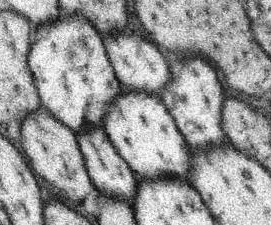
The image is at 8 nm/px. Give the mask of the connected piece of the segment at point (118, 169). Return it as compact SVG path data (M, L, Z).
M92 126L75 135L80 153L82 154L86 173L95 189L101 194L114 196L131 203L135 189L137 188L136 175L126 165L126 162L116 153L114 147L107 138L106 132L100 126Z

